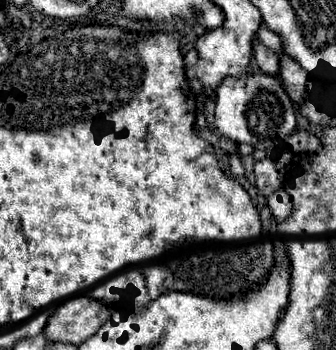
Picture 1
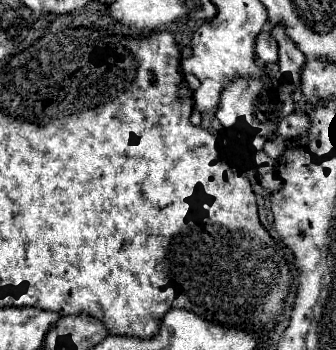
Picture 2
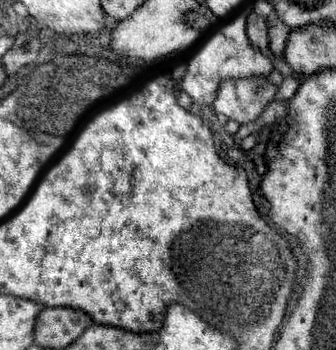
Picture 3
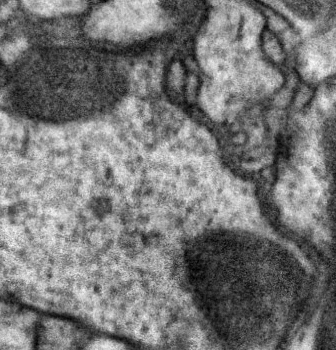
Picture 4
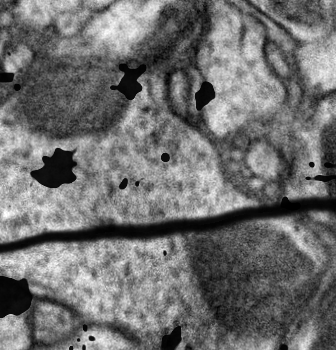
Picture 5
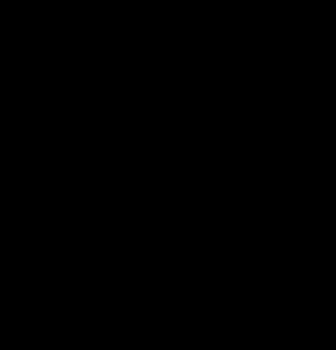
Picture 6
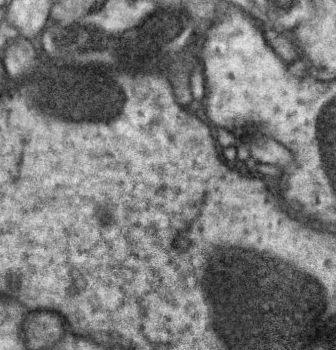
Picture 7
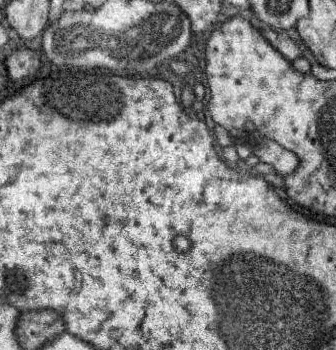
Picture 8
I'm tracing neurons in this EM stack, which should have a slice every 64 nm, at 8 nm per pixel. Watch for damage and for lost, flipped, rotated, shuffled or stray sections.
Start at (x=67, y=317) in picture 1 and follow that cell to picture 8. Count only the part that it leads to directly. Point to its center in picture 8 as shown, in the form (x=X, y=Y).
(x=35, y=330)

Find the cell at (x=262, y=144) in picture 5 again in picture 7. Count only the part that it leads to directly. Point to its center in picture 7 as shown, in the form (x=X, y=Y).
(x=267, y=151)

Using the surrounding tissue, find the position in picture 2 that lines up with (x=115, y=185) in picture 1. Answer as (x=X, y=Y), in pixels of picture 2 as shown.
(x=112, y=171)

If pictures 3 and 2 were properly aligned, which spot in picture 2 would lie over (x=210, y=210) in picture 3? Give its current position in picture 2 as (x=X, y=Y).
(x=215, y=217)

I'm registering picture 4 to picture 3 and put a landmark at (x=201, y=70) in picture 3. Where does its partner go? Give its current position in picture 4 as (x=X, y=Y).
(x=213, y=85)

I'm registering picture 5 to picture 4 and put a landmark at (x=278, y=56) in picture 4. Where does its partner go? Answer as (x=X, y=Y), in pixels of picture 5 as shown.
(x=280, y=69)

